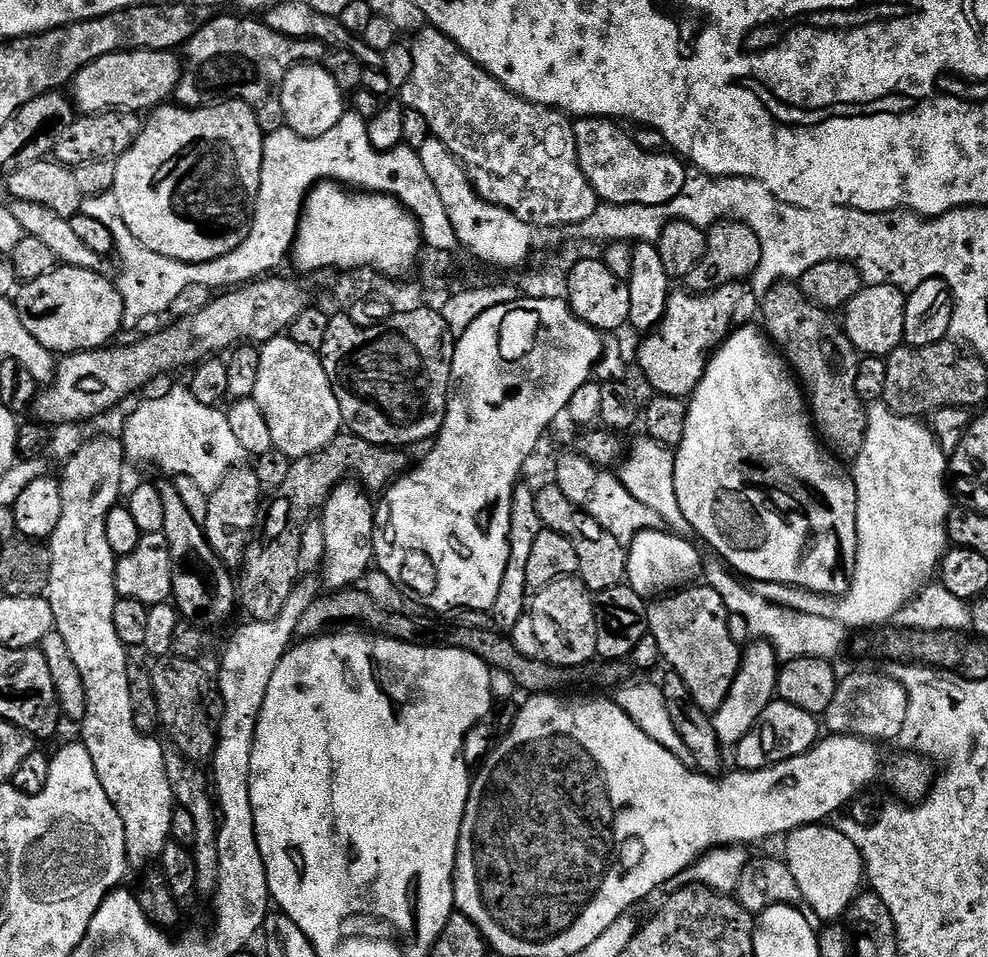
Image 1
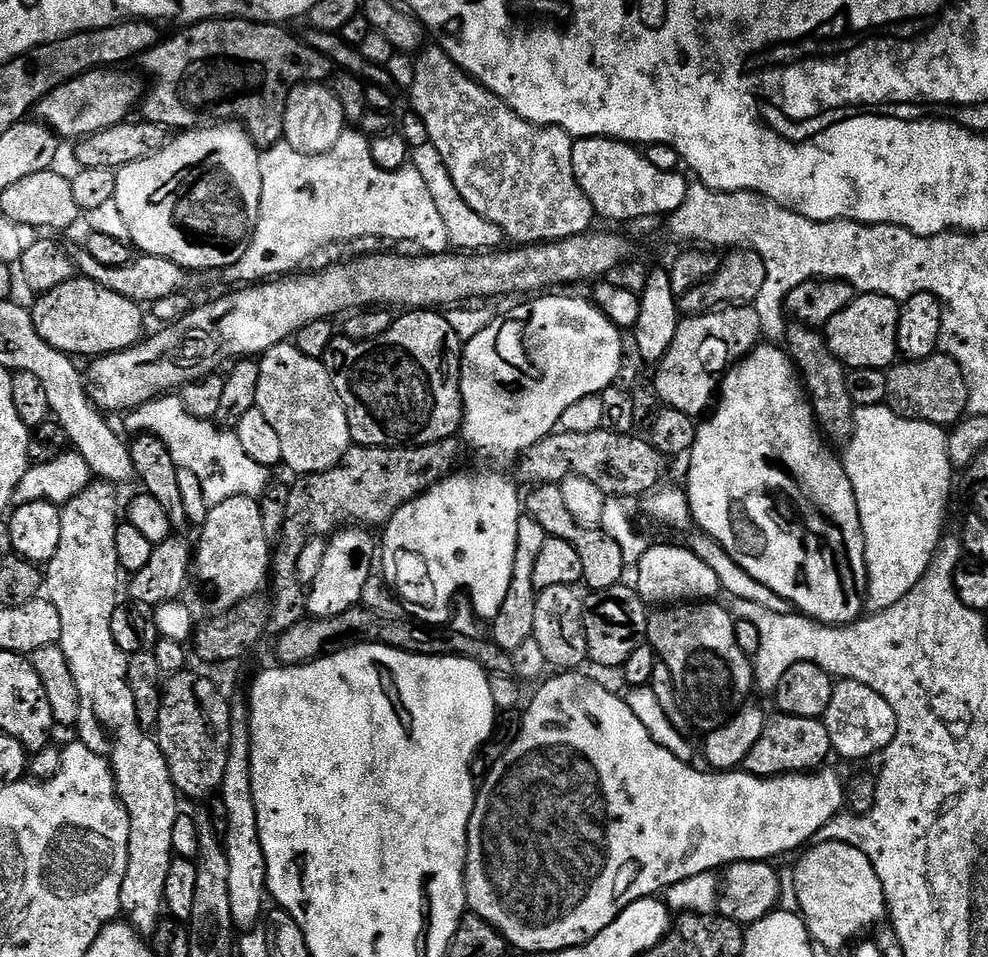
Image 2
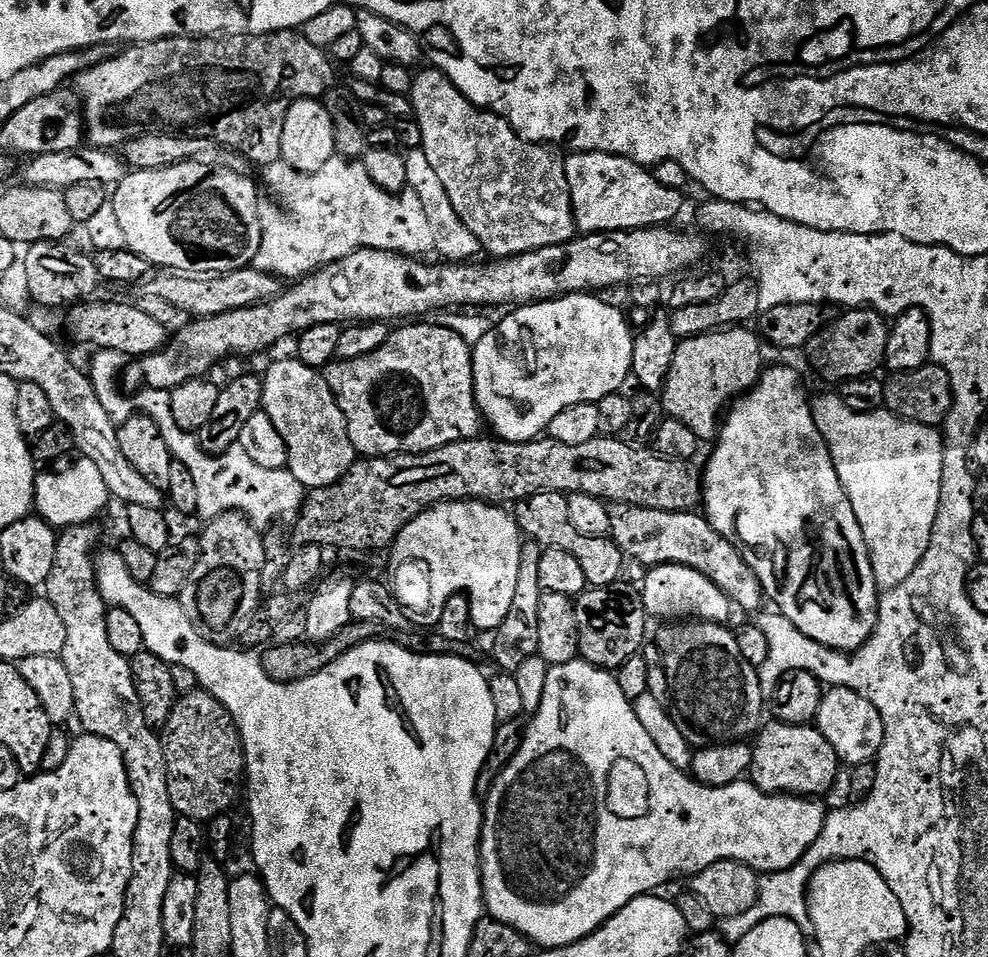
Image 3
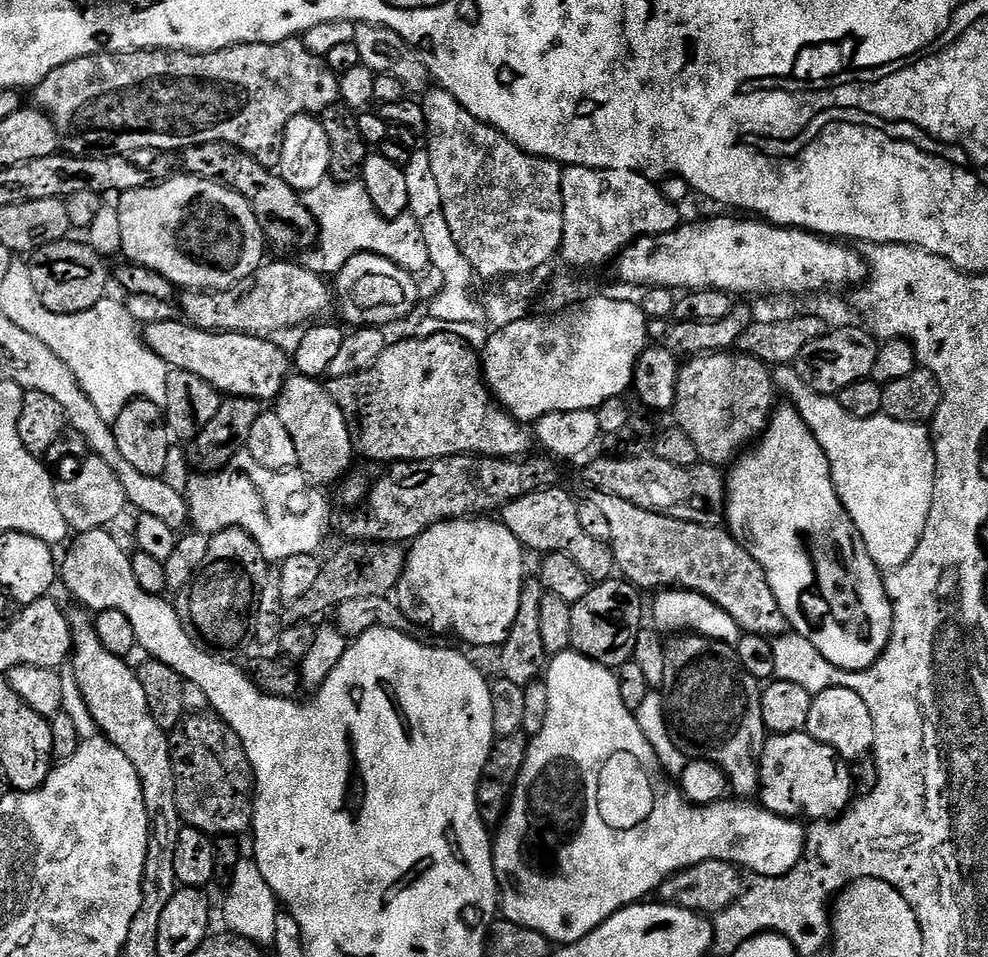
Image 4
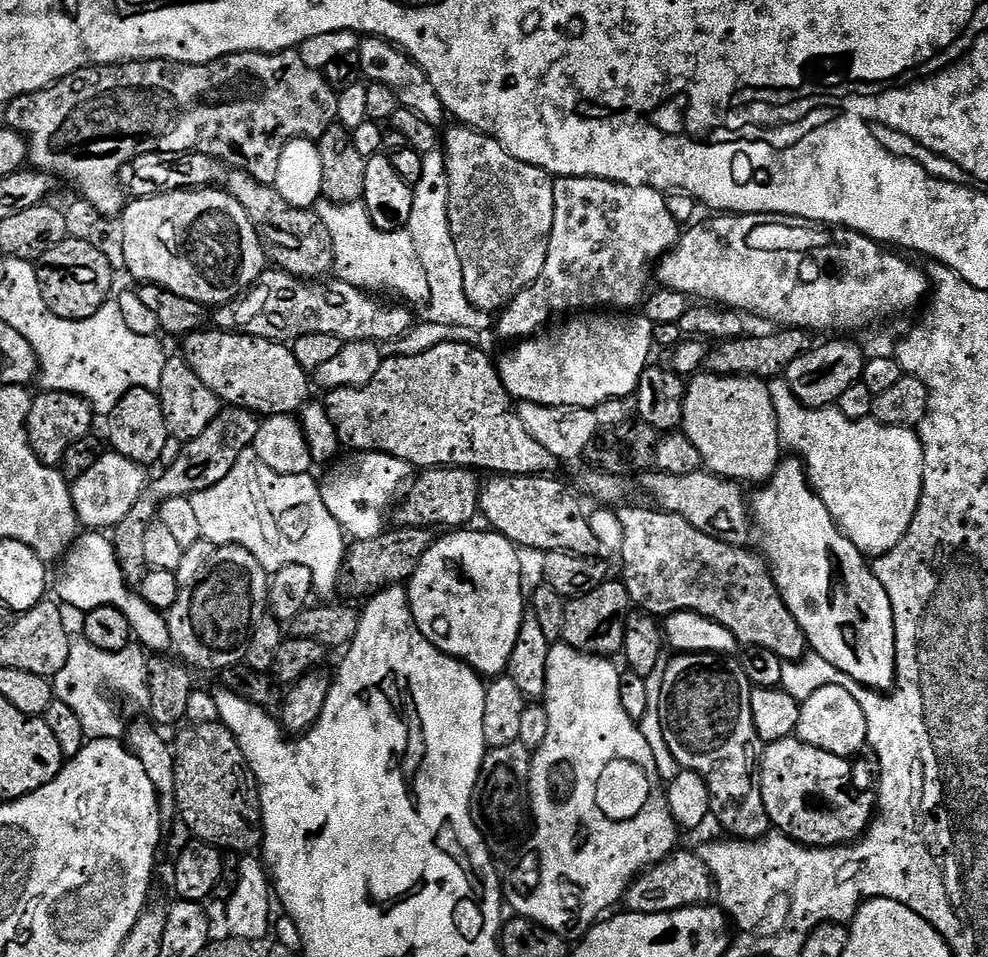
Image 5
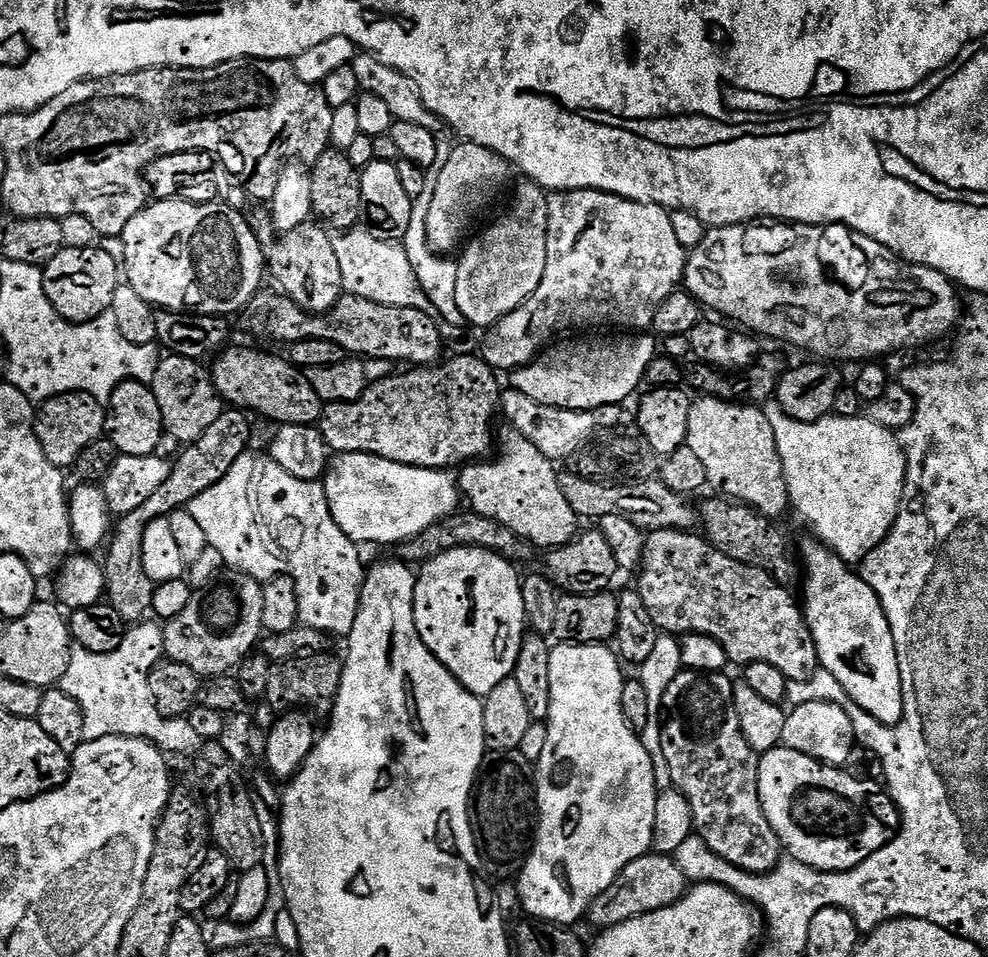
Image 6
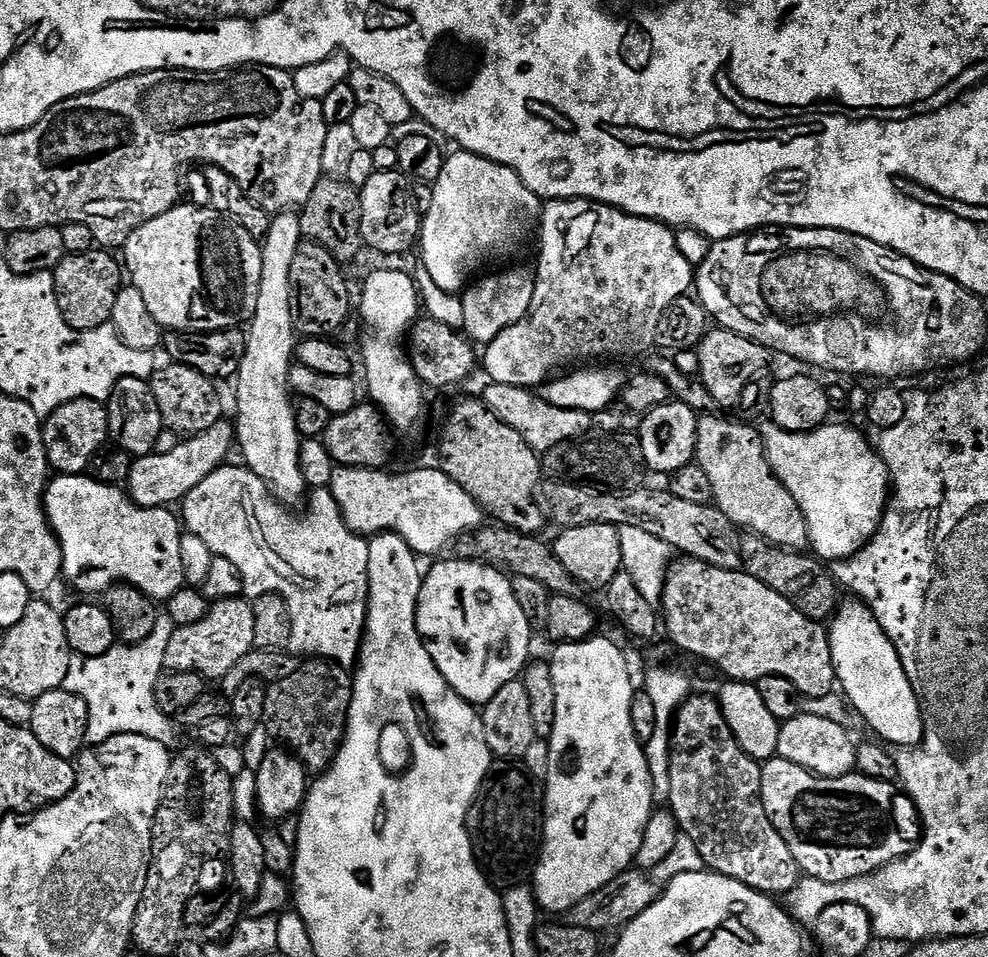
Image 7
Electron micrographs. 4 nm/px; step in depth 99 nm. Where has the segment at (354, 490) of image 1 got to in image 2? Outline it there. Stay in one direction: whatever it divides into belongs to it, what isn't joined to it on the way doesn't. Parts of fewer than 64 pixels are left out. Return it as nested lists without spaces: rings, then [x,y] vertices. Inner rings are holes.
[[[344,526],[332,533],[326,546],[326,555],[322,557],[322,566],[314,577],[314,582],[307,585],[309,617],[321,620],[322,618],[334,618],[338,614],[346,614],[346,610],[357,607],[362,598],[362,590],[366,582],[374,575],[375,566],[378,564],[378,540],[371,536],[369,529],[364,526]]]

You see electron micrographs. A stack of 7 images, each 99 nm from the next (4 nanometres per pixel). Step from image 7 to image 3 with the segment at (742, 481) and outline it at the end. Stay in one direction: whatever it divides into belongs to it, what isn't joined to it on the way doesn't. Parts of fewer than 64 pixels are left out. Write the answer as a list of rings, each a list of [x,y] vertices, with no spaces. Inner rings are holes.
[[[733,326],[677,343],[674,366],[670,366],[670,374],[664,383],[662,408],[671,419],[690,426],[702,442],[715,441],[730,402],[752,391],[766,367],[765,345],[750,329]]]

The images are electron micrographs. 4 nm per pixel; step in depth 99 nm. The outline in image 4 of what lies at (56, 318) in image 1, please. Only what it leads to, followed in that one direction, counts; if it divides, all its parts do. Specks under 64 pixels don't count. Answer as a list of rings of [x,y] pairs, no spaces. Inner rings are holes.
[[[180,318],[143,325],[142,335],[148,348],[154,350],[154,354],[158,354],[158,358],[162,358],[162,362],[167,364],[169,369],[198,374],[202,382],[210,382],[210,386],[214,386],[217,392],[228,398],[275,401],[290,377],[289,353],[287,356],[272,338],[247,336],[241,332],[203,332]]]

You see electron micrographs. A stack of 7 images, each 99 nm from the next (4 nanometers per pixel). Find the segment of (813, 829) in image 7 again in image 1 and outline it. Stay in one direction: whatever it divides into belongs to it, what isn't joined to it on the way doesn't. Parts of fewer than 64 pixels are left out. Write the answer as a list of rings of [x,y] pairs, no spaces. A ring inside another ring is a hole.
[[[777,698],[770,706],[766,706],[766,710],[762,710],[750,734],[746,734],[746,738],[742,738],[742,742],[735,745],[735,767],[745,772],[757,772],[783,760],[798,758],[811,750],[821,736],[821,721],[813,713],[802,710],[802,706],[794,706],[790,702]]]

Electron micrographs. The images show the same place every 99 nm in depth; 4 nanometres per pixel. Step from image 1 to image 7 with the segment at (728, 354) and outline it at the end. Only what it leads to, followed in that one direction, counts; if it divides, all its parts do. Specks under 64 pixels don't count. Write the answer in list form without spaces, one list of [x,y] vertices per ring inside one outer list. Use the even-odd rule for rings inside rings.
[[[863,602],[852,603],[856,604],[841,603],[839,605],[836,615],[831,619],[830,631],[828,633],[828,641],[830,642],[830,650],[832,651],[832,664],[836,668],[836,679],[838,681],[839,687],[841,689],[844,687],[845,693],[843,692],[843,695],[846,697],[846,700],[846,695],[848,695],[848,700],[853,704],[854,707],[856,707],[857,714],[860,715],[861,718],[864,719],[865,722],[868,723],[869,726],[872,727],[878,735],[881,736],[877,737],[879,737],[879,739],[883,741],[885,745],[893,746],[892,744],[896,744],[895,747],[897,749],[915,748],[924,739],[924,723],[922,722],[922,714],[920,713],[920,703],[914,694],[914,690],[910,686],[910,682],[906,678],[906,670],[898,658],[898,650],[894,646],[894,642],[889,638],[888,635],[885,634],[884,627],[882,627],[881,624],[876,621],[876,616],[872,613],[871,608],[869,608],[868,605]]]

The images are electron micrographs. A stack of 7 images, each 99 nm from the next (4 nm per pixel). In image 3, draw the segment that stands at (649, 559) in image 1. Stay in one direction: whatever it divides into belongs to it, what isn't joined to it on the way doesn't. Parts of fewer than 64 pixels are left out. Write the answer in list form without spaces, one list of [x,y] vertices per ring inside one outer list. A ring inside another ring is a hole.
[[[660,564],[643,573],[644,584],[640,588],[642,602],[645,603],[647,615],[659,622],[687,622],[693,620],[710,620],[714,624],[727,625],[734,613],[734,605],[706,574],[681,564]]]

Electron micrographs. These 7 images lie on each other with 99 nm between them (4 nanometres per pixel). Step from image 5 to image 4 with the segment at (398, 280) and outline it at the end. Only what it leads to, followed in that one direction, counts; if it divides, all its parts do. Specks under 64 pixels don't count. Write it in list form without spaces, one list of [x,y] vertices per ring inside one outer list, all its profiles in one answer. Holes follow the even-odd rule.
[[[329,178],[314,186],[314,190],[303,193],[302,199],[320,228],[317,245],[306,256],[306,266],[310,271],[318,272],[325,278],[335,277],[342,266],[346,266],[346,262],[359,252],[373,252],[388,258],[413,274],[420,274],[423,268],[429,267],[426,238],[422,238],[418,222],[411,214],[399,216],[396,220],[382,218],[374,202],[370,202],[370,194],[363,183],[337,182]]]

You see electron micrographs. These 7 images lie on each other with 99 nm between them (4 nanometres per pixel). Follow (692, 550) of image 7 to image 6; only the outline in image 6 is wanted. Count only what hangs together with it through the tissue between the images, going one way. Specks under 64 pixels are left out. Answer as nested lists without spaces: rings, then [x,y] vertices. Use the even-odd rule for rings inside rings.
[[[564,470],[560,472],[562,494],[566,494],[566,502],[576,511],[577,517],[584,516],[592,522],[606,518],[606,514],[618,514],[622,518],[630,518],[630,522],[644,529],[645,533],[658,530],[678,530],[687,532],[698,524],[698,512],[691,508],[685,497],[678,495],[670,486],[666,486],[658,478],[650,480],[633,480],[631,482],[601,482],[587,480],[576,472]]]

